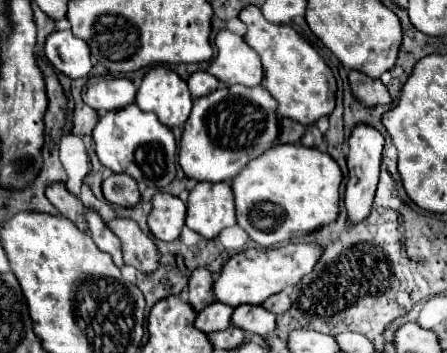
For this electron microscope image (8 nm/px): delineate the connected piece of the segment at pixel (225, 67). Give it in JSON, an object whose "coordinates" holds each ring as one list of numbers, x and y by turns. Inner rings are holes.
{"coordinates":[[224,29,216,35,214,43,218,53,208,67,210,75,214,75,224,85,240,83,244,87,254,87,262,83,264,71,258,53,254,53,242,37]]}

